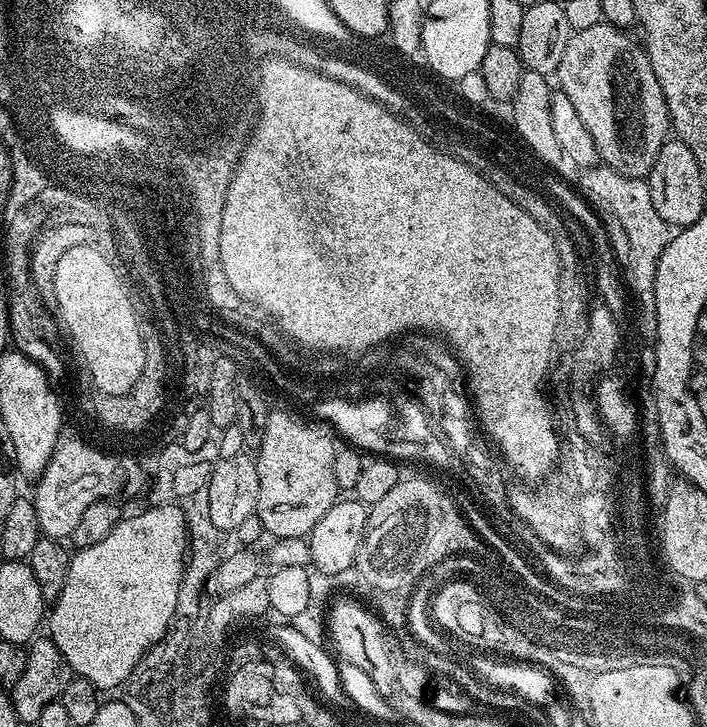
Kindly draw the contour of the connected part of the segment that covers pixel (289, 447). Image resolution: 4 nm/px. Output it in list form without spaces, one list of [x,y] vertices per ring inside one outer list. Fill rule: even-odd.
[[[288,412],[267,413],[262,446],[255,457],[258,466],[258,502],[256,515],[269,537],[307,537],[318,526],[318,518],[338,499],[334,482],[334,454],[338,444],[323,423],[309,422]]]

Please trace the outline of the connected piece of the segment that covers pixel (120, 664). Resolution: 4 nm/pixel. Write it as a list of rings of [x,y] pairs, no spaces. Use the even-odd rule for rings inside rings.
[[[160,502],[155,506],[129,520],[121,519],[100,542],[77,551],[69,559],[66,586],[62,586],[62,594],[51,605],[46,620],[47,635],[62,650],[69,668],[79,679],[101,690],[119,684],[121,687],[145,652],[166,634],[174,618],[189,547],[187,522],[175,503]]]

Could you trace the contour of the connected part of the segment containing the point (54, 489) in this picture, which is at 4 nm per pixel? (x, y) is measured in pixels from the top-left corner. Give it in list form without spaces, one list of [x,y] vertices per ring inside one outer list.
[[[64,444],[60,452],[54,450],[46,470],[35,481],[34,503],[38,510],[41,533],[53,540],[63,541],[68,538],[88,506],[93,506],[98,500],[111,501],[124,492],[120,486],[123,475],[122,466],[111,459],[103,459],[80,444]]]

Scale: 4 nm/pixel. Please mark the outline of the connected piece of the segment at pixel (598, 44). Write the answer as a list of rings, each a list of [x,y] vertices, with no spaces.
[[[607,22],[590,26],[590,30],[573,32],[566,42],[566,50],[562,50],[562,62],[558,62],[554,80],[559,91],[564,92],[577,108],[586,130],[590,130],[602,164],[613,168],[620,175],[638,180],[647,177],[654,166],[656,151],[669,139],[670,125],[666,98],[662,98],[662,86],[658,86],[658,78],[654,74],[654,66],[650,66],[648,53],[637,41],[635,44],[628,34],[625,29]]]

